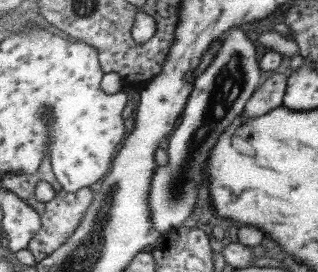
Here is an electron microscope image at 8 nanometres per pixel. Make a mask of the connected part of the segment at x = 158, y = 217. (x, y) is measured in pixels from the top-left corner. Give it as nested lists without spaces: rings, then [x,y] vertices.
[[[232,27],[222,38],[221,49],[213,61],[196,75],[181,121],[167,139],[167,164],[155,168],[149,186],[149,220],[153,231],[169,232],[190,217],[213,141],[236,115],[242,113],[245,102],[262,82],[255,47],[247,41],[242,29]]]

